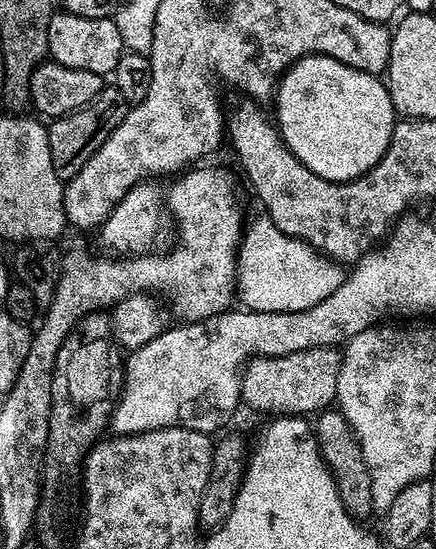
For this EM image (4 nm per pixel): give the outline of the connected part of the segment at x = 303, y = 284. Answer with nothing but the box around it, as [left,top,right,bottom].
[237,216,345,312]

